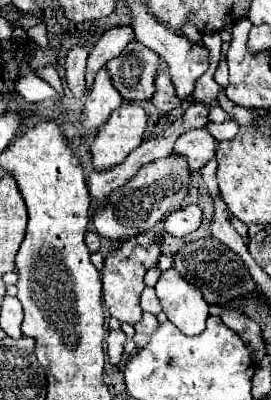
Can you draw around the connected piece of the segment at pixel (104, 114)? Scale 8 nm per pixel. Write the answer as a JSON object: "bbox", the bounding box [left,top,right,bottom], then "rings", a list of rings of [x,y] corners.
{"bbox":[82,69,122,133],"rings":[[[100,69],[94,79],[94,85],[90,87],[84,109],[82,109],[82,127],[86,129],[86,133],[94,133],[96,129],[100,129],[108,121],[110,113],[120,103],[122,103],[122,97],[112,87],[108,71]]]}

